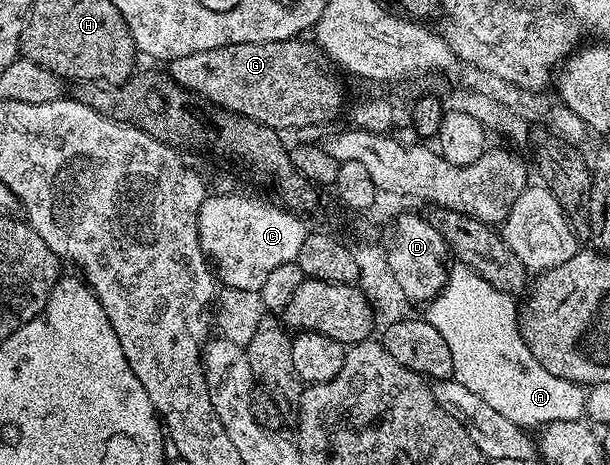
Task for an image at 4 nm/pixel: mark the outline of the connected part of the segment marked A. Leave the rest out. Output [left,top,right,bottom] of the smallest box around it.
[425,263,587,427]

